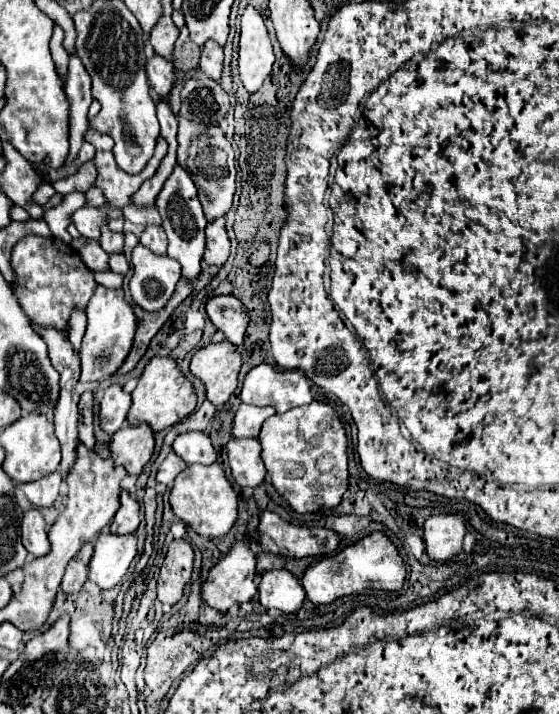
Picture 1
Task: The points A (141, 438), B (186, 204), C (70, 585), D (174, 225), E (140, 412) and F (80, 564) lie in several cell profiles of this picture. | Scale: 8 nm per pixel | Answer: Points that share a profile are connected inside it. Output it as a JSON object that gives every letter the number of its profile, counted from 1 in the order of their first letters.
{"A":1,"B":2,"C":3,"D":2,"E":4,"F":3}

